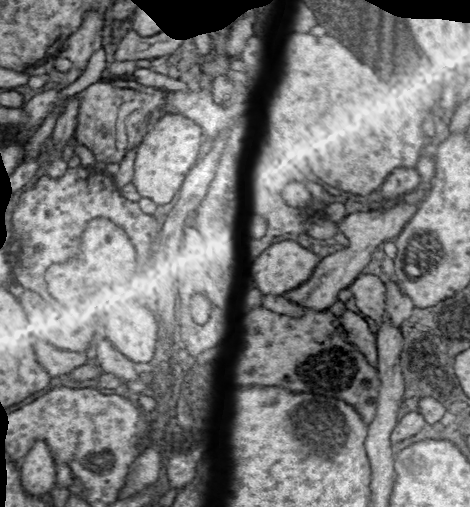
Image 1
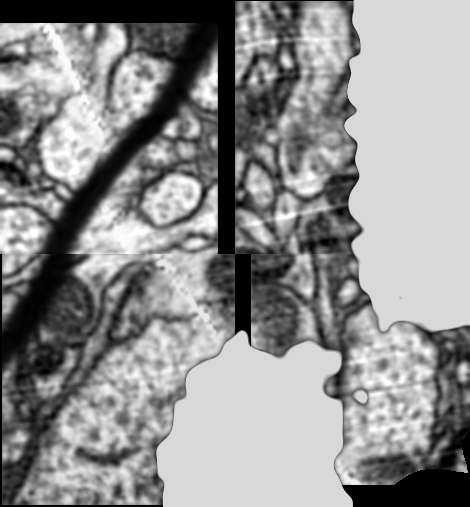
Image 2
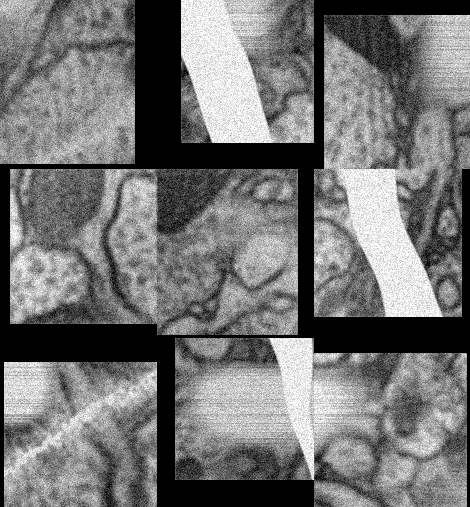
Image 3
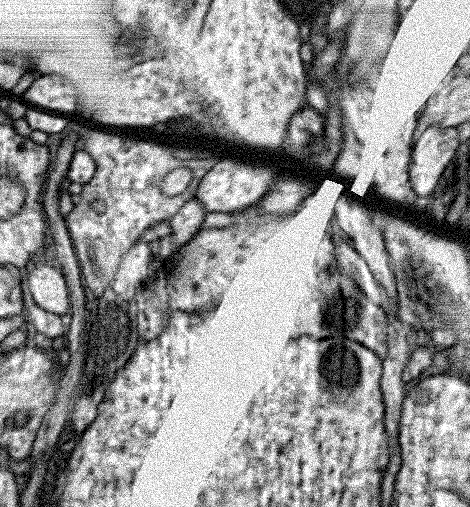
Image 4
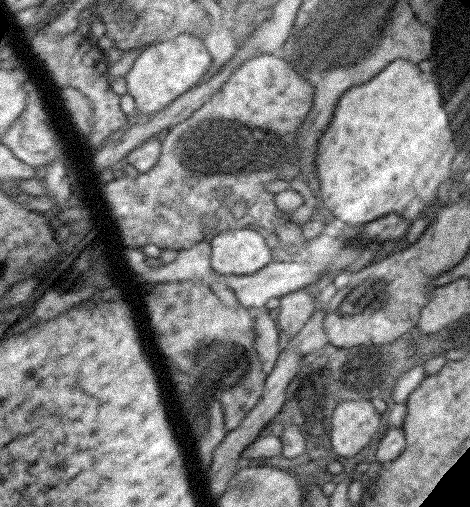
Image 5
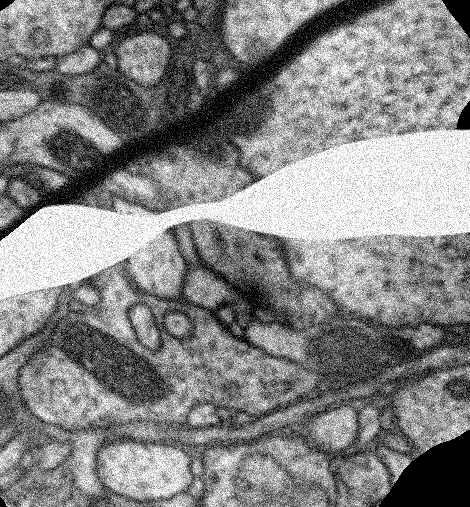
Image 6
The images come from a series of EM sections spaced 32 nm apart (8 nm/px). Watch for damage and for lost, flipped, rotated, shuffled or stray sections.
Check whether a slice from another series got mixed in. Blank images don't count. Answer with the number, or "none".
none

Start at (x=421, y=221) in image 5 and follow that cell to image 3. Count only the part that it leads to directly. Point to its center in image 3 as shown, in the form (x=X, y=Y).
(x=401, y=164)

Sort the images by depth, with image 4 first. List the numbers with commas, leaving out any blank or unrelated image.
4, 6, 1, 5, 3, 2

